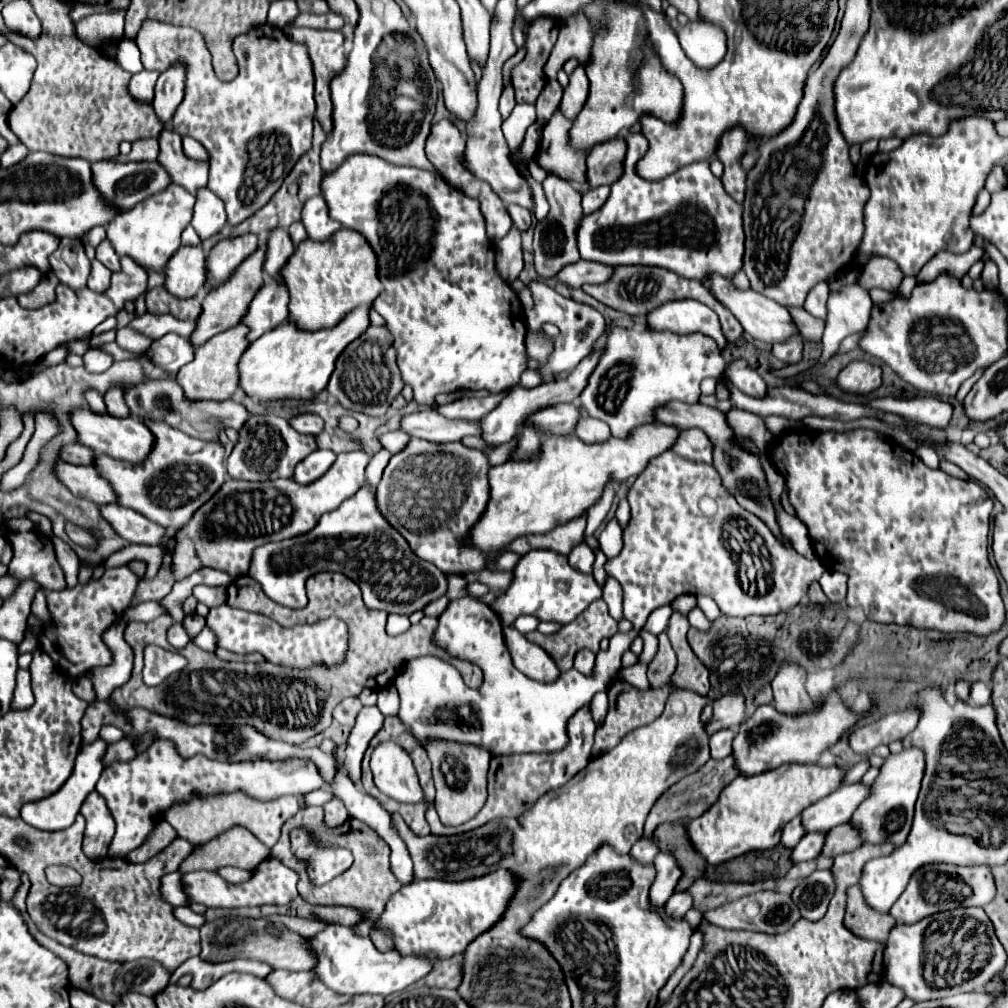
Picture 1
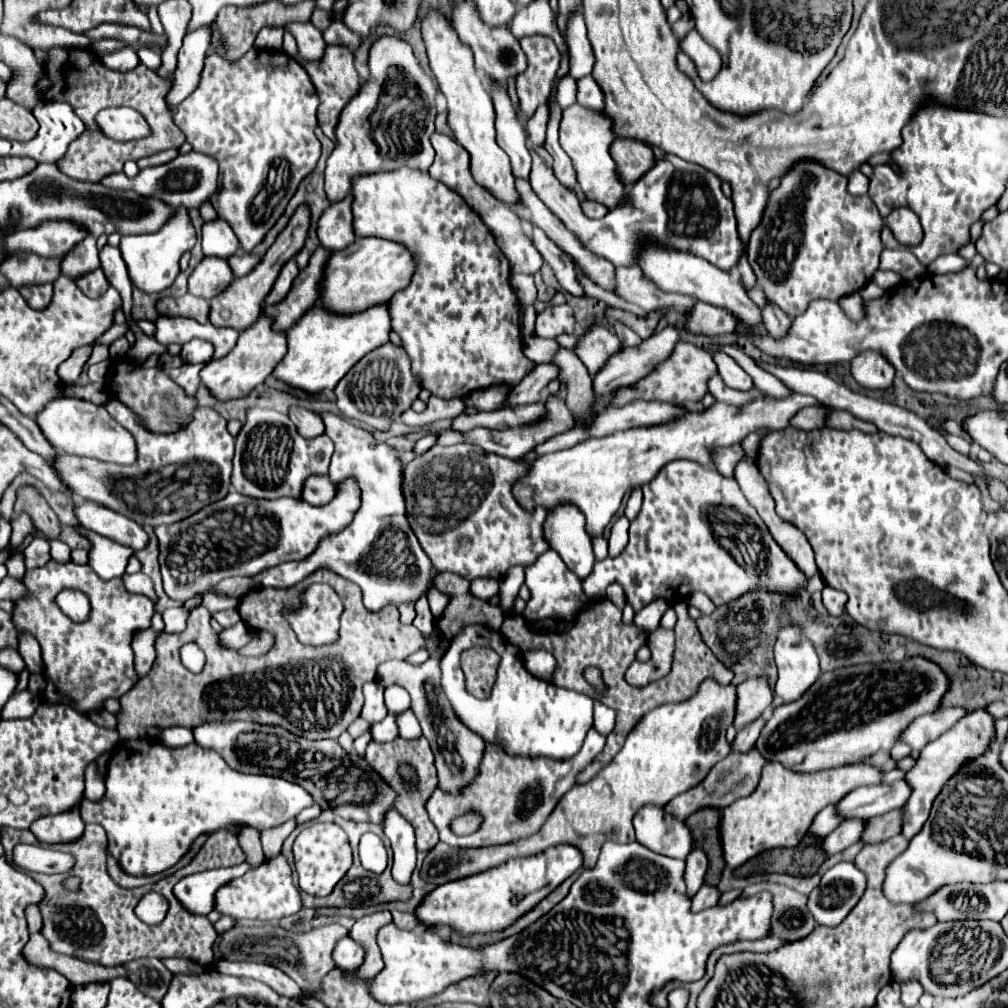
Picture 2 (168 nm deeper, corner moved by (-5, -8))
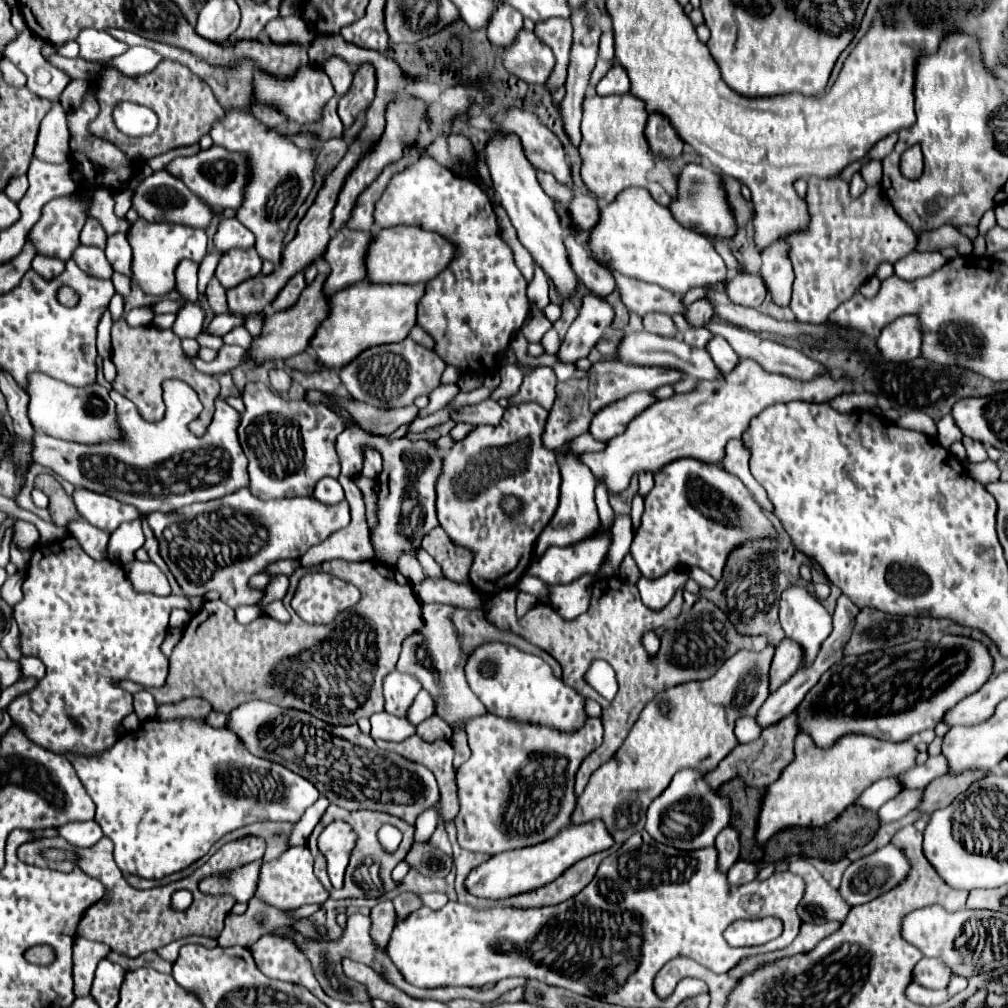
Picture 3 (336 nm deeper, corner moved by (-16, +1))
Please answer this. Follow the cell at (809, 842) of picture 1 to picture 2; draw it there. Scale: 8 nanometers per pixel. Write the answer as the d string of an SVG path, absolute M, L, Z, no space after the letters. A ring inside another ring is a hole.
M845 820L837 830L833 830L825 840L823 840L823 848L825 852L837 854L843 852L845 848L849 848L851 844L855 844L855 836L861 836L865 832L865 824L869 820Z

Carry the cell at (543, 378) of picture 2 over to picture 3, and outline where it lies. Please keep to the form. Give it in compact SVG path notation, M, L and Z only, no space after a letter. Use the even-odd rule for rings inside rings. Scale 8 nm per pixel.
M596 295L584 297L580 315L568 329L556 357L562 363L574 363L582 357L588 357L590 349L602 337L602 331L612 323L612 319L614 319L614 311L604 299Z

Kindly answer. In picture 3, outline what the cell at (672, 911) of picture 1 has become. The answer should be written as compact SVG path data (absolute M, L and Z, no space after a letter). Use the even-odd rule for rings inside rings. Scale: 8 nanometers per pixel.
M738 861L726 873L730 885L744 885L748 881L754 881L756 875L758 875L758 869L754 863L738 863Z

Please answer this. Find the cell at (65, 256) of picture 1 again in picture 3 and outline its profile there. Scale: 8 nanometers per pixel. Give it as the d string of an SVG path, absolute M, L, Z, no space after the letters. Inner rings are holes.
M88 219L82 233L80 233L80 243L104 249L106 247L106 233L100 227L100 223L94 223L94 219Z

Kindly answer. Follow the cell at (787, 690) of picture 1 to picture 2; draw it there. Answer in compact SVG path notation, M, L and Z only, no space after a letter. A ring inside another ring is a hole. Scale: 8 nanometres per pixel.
M789 624L777 634L775 662L779 668L775 694L783 702L793 702L797 696L803 696L805 688L821 674L819 656L813 644L805 640L799 624Z

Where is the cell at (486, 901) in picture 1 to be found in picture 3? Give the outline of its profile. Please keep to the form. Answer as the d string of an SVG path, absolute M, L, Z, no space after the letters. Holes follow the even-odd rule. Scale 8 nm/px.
M598 819L584 825L568 825L564 827L564 831L560 831L560 835L536 847L524 847L520 851L504 851L500 855L492 855L488 861L484 861L482 865L470 871L470 875L464 881L464 887L470 895L492 901L508 899L520 893L530 893L538 887L556 881L576 861L594 855L598 851L604 851L608 847L612 847L612 837L608 835L604 823L600 823Z

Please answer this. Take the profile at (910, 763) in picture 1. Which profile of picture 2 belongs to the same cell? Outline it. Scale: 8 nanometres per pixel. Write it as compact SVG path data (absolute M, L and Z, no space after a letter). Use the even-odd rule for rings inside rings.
M973 710L965 718L961 718L949 732L933 740L921 750L921 756L917 764L907 772L907 782L913 786L913 794L905 804L905 824L903 824L903 836L911 840L915 834L921 832L925 820L929 818L931 804L945 786L945 780L949 776L955 776L965 764L971 764L979 756L983 756L989 746L995 740L995 720L987 710Z

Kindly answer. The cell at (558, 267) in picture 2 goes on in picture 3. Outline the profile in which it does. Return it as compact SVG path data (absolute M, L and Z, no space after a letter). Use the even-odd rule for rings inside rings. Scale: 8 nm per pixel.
M568 235L564 239L564 247L568 251L568 259L570 259L570 267L576 273L576 277L588 287L592 289L596 295L610 295L616 289L616 283L612 279L612 275L600 265L594 263L594 259L588 255L586 247L582 247L572 235Z

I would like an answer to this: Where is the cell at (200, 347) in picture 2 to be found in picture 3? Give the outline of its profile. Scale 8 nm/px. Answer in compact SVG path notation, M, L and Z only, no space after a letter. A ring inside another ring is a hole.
M232 313L216 315L216 317L210 321L206 333L208 333L208 335L214 335L214 337L222 337L222 335L226 335L226 333L228 333L232 327L236 327L236 325L242 325L242 317L236 317L236 315L232 315Z

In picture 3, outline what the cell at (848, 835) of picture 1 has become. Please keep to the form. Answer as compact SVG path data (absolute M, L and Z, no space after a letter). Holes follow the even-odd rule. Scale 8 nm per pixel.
M974 771L968 775L944 775L940 779L934 779L922 793L922 801L916 807L916 811L920 811L922 815L932 815L934 811L946 807L948 803L952 803L952 799L956 795L960 795L962 791L966 791L970 787L970 783L974 783L976 779L984 777L984 771Z

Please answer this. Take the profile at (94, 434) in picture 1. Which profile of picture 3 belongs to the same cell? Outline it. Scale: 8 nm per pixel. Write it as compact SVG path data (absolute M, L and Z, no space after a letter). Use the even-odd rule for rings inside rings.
M36 373L30 375L28 395L30 395L28 415L32 419L32 427L40 427L44 433L52 437L88 445L124 441L114 401L108 397L108 391L98 383L88 387L70 387L48 375Z

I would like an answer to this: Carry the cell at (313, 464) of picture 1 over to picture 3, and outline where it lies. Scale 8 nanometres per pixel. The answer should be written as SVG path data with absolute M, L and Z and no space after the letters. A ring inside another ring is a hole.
M324 477L324 479L320 479L320 483L318 483L316 489L314 489L314 497L316 497L318 501L322 501L322 503L334 505L334 503L338 503L338 501L344 499L344 491L342 491L338 479L334 479L334 477Z

